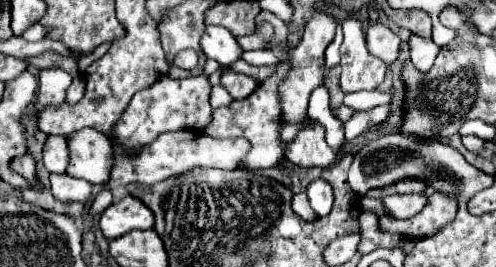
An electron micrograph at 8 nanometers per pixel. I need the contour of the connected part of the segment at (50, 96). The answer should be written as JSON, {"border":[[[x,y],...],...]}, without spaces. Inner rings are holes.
{"border":[[[48,68],[40,70],[40,84],[38,84],[38,98],[30,112],[34,120],[38,120],[40,112],[48,106],[62,106],[66,102],[66,90],[70,86],[72,78],[68,72],[60,68]]]}

